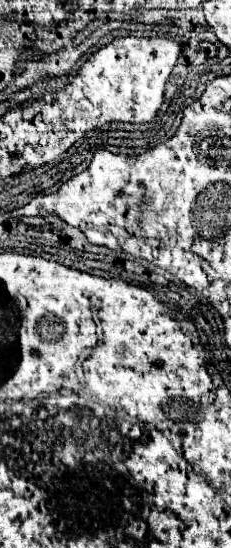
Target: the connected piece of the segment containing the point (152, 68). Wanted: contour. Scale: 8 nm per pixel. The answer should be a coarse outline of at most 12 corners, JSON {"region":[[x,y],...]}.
{"region":[[114,38],[68,96],[102,96],[118,122],[150,122],[180,56],[170,38]]}

